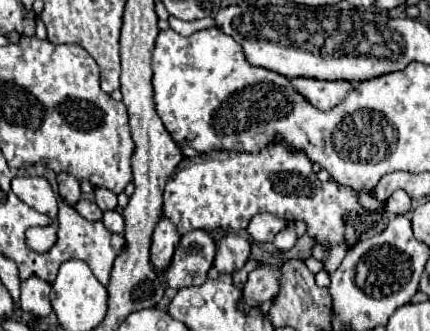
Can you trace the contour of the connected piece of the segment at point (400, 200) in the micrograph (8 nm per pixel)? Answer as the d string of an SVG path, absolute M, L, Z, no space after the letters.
M397 189L397 191L387 199L385 209L387 209L387 213L391 213L391 215L409 213L409 209L411 209L411 197L409 197L405 191Z

